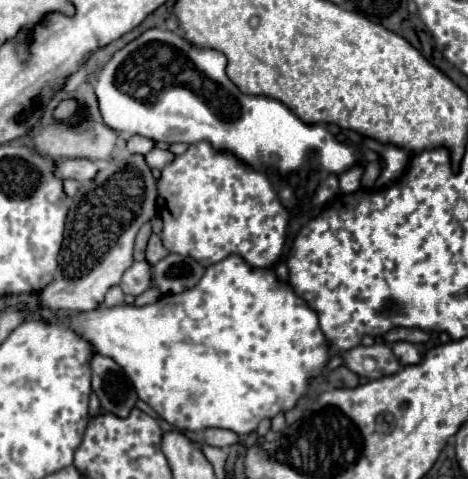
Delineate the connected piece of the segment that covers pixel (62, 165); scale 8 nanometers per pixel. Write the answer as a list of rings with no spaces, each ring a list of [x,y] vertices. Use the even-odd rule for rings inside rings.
[[[63,160],[57,164],[57,176],[75,178],[75,180],[93,180],[99,168],[91,160]]]

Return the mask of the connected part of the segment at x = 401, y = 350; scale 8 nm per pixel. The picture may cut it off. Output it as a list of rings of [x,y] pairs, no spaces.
[[[397,342],[393,344],[393,354],[399,358],[399,362],[403,366],[409,366],[409,364],[419,364],[421,362],[421,354],[417,352],[417,348],[409,342]]]

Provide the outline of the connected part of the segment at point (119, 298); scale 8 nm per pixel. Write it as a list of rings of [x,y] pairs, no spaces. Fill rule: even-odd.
[[[113,286],[113,288],[107,292],[103,306],[105,306],[105,308],[113,308],[113,306],[121,306],[123,302],[125,302],[125,294],[121,292],[119,286]]]

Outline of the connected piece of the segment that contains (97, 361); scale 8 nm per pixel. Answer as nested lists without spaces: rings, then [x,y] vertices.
[[[95,354],[91,360],[93,392],[97,394],[103,412],[115,416],[129,416],[137,402],[137,392],[121,366],[107,356]]]

